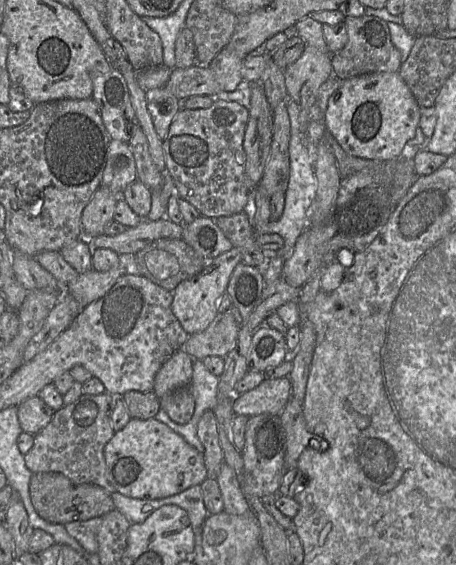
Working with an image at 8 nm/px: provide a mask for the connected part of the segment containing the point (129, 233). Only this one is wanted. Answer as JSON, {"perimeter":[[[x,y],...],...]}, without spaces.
{"perimeter":[[[166,217],[158,220],[142,219],[136,226],[127,228],[124,232],[117,235],[108,236],[105,234],[89,238],[90,244],[93,248],[104,248],[115,251],[120,254],[135,254],[150,242],[160,238],[182,238],[183,225],[175,224]]]}

